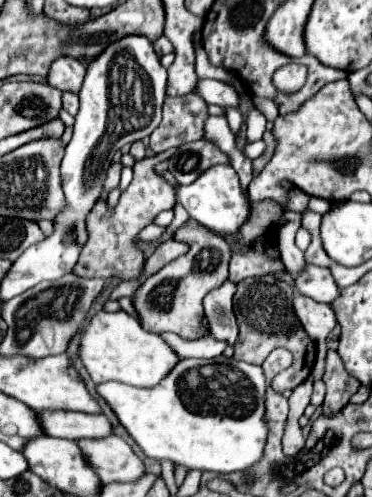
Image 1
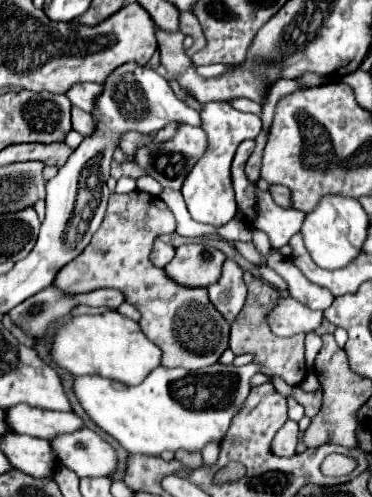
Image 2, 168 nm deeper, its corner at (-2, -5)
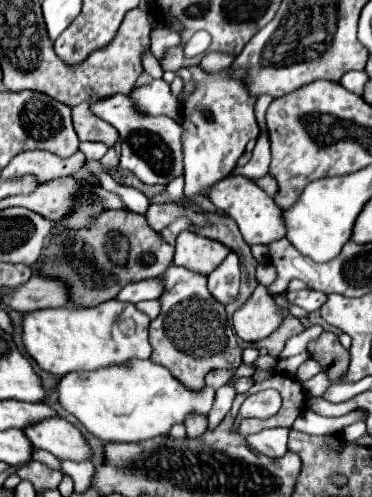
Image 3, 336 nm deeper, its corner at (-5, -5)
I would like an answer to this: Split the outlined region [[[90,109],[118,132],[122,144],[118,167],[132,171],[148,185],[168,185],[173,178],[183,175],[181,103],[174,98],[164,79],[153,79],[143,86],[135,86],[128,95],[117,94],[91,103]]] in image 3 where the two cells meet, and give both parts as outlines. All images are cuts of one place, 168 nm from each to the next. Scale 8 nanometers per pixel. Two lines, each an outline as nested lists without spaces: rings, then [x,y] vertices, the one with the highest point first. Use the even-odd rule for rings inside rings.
[[[153,79],[143,86],[135,86],[128,96],[135,101],[139,111],[152,116],[169,116],[181,123],[181,103],[174,98],[164,79]]]
[[[117,94],[110,99],[91,103],[91,112],[101,120],[116,128],[122,153],[118,157],[118,167],[132,171],[138,179],[148,185],[168,185],[173,178],[183,175],[183,154],[181,123],[169,116],[152,116],[139,111],[131,96]]]

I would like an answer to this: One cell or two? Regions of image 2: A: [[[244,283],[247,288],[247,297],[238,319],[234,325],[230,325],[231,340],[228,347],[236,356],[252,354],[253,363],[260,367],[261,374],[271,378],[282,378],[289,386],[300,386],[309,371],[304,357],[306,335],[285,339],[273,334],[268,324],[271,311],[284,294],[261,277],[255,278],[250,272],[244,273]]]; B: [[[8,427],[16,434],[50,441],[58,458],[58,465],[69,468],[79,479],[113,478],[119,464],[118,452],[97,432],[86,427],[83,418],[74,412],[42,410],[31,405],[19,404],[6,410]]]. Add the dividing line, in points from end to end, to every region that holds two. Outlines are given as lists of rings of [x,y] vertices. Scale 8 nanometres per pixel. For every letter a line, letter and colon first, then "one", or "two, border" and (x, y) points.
A: one
B: two, border (85, 427), (56, 435), (50, 441)

